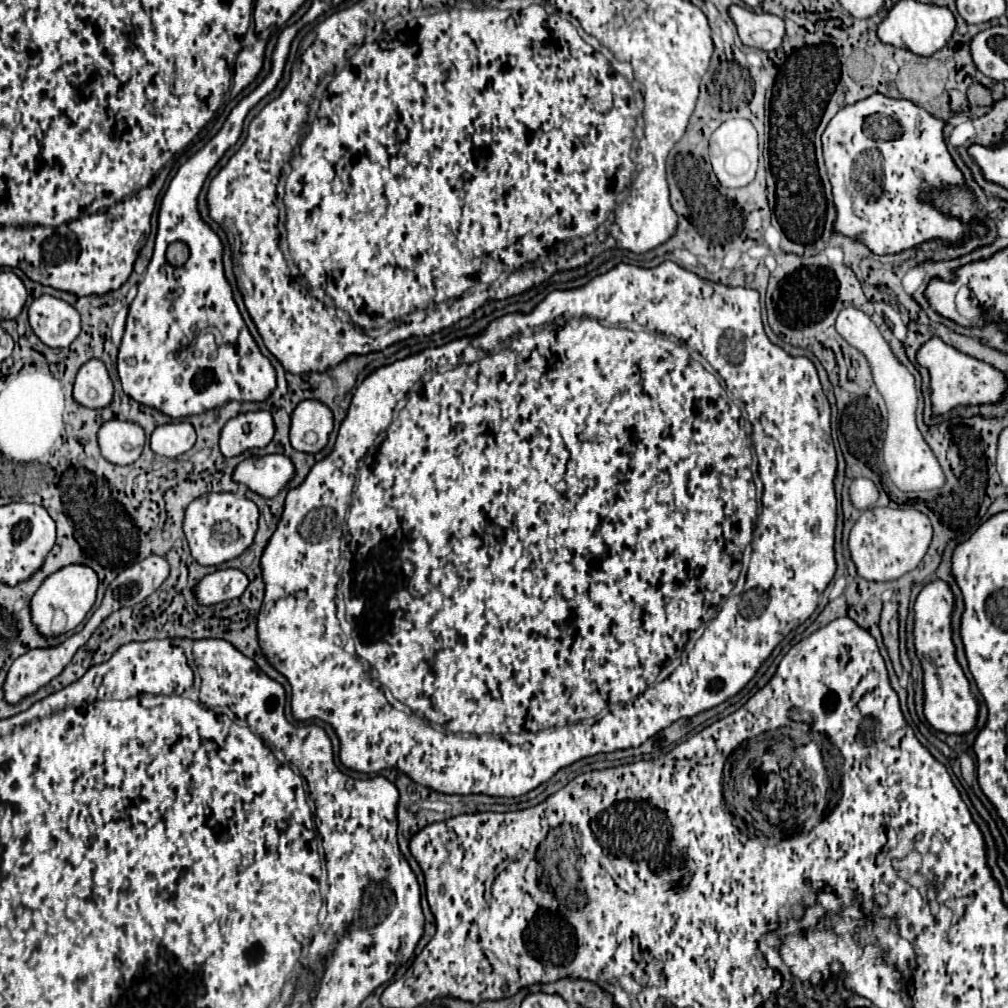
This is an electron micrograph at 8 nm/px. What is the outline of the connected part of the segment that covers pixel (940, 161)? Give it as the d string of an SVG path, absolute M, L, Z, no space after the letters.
M874 93L866 99L860 99L840 109L822 133L822 147L824 147L828 179L832 183L834 205L838 211L834 229L846 237L860 239L876 255L898 253L898 251L904 251L928 239L942 239L944 243L954 245L962 241L962 237L966 235L966 229L970 227L978 235L984 235L986 227L982 223L978 221L962 223L958 219L950 219L920 199L922 191L926 191L928 187L946 187L946 185L964 183L962 173L956 169L946 149L942 127L944 123L940 119L932 117L926 109L914 105L912 101L890 99L882 93Z

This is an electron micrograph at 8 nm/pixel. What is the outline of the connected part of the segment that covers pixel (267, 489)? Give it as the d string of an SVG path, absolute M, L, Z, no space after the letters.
M274 453L240 461L232 473L232 479L262 497L274 497L292 479L292 475L292 461L284 455Z

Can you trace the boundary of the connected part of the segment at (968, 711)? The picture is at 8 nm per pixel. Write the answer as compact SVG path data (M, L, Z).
M944 581L924 585L914 603L914 647L924 671L924 715L942 733L968 733L978 715L978 705L970 695L970 683L956 661L950 633L954 595Z

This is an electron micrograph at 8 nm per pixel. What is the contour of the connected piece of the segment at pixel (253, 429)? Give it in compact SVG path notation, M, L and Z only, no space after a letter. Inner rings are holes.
M248 411L232 417L220 433L220 451L234 457L246 449L266 447L274 437L274 423L270 411Z

